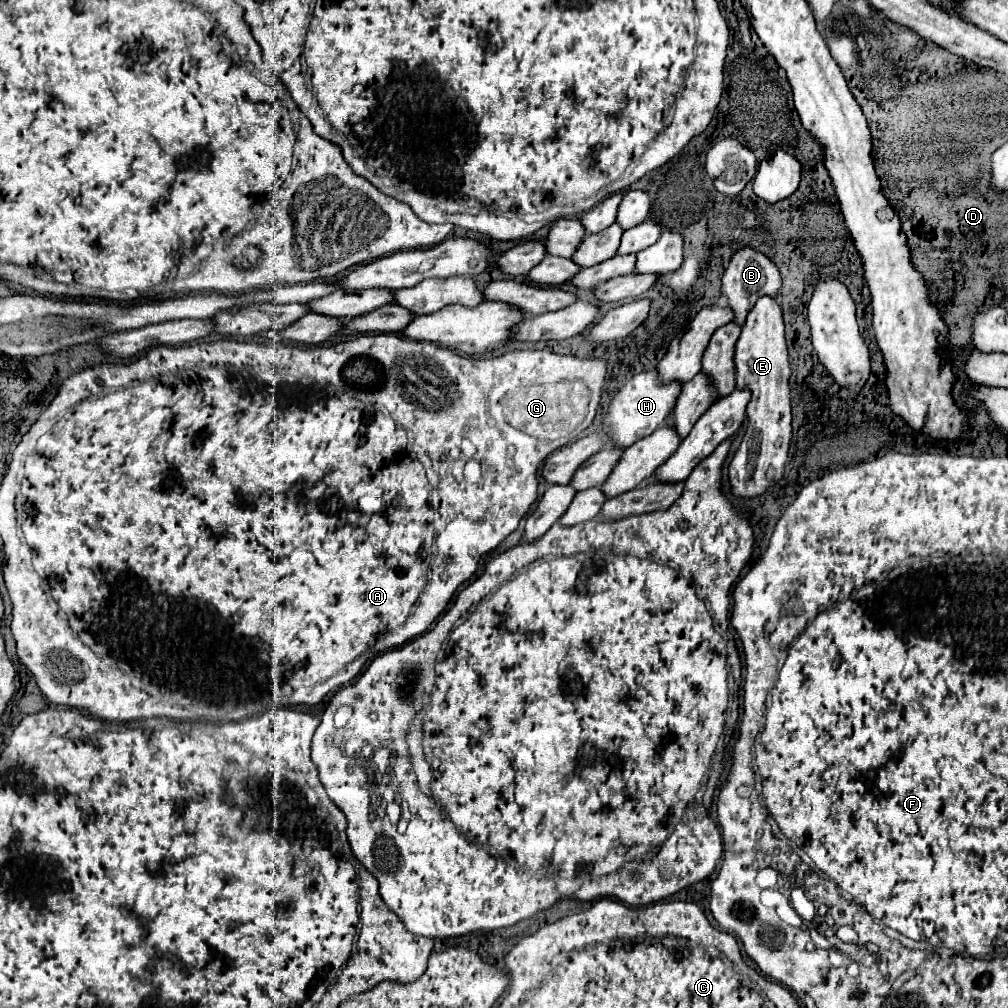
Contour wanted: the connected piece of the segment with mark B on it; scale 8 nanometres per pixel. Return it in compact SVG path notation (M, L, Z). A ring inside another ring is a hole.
M744 248L744 250L738 250L732 256L730 266L724 272L724 276L722 276L722 288L720 288L720 292L722 292L722 296L728 298L728 306L734 312L734 322L738 326L742 326L746 322L748 312L756 304L756 300L762 298L762 296L778 298L780 288L782 288L782 276L778 272L776 264L772 260L768 260L762 252L756 252L752 248Z

